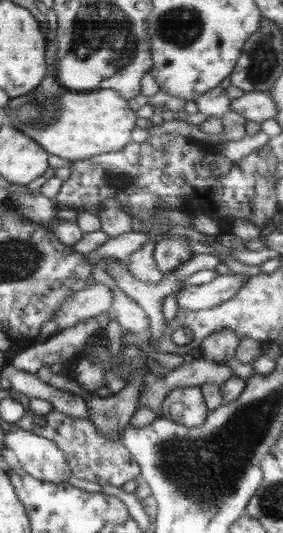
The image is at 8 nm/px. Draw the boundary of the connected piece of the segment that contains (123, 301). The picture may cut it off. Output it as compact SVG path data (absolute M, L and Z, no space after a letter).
M93 267L96 281L107 286L113 291L113 303L111 307L112 318L118 321L122 329L137 333L149 327L149 316L147 312L133 301L133 298L122 292L117 283L109 276L105 275L102 269Z

